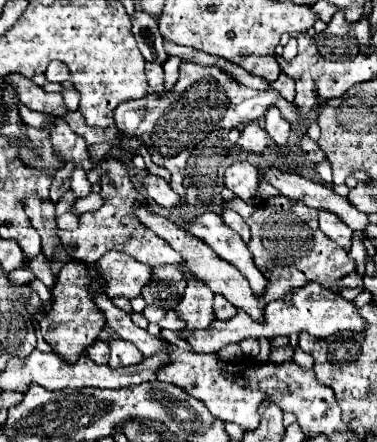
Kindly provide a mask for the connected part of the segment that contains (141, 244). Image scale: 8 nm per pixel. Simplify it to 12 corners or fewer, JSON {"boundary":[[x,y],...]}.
{"boundary":[[100,162],[104,206],[60,230],[70,258],[120,250],[148,266],[182,256],[134,216],[148,204],[124,164]]}

